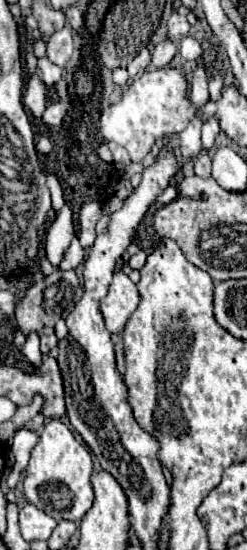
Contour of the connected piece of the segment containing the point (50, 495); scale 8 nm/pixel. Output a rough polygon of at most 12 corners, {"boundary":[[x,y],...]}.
{"boundary":[[61,419],[31,449],[29,503],[79,521],[93,503],[93,459]]}

